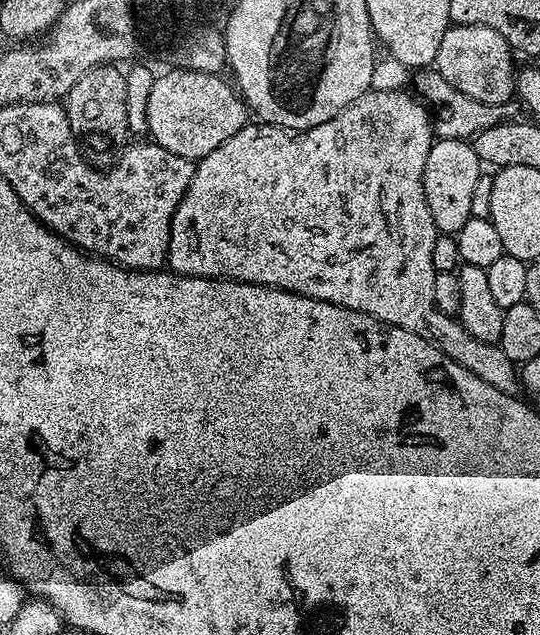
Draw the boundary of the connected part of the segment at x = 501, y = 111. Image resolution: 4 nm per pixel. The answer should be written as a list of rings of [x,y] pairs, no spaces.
[[[427,67],[415,72],[413,77],[413,92],[428,106],[435,138],[470,141],[480,135],[480,131],[488,131],[488,127],[496,127],[509,121],[517,122],[521,118],[518,116],[523,116],[523,106],[517,100],[511,99],[503,105],[480,103],[480,99],[472,99],[464,95],[464,91],[456,91],[456,87],[452,87],[448,79],[444,79],[444,75],[440,75],[433,68]]]

